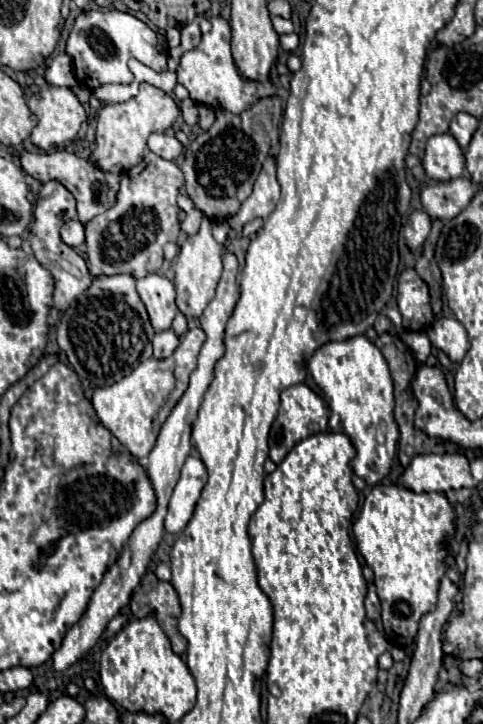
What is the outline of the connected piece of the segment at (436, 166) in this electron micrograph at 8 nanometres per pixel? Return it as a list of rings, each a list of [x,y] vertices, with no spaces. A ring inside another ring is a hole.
[[[450,133],[430,137],[426,143],[426,155],[422,167],[430,179],[450,181],[462,175],[464,171],[464,153]]]

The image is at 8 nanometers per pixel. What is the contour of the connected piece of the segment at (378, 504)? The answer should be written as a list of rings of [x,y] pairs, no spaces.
[[[376,485],[366,495],[352,533],[356,547],[374,571],[386,639],[410,647],[422,615],[434,611],[440,579],[446,573],[444,539],[454,533],[456,513],[444,493],[414,493],[398,485]]]

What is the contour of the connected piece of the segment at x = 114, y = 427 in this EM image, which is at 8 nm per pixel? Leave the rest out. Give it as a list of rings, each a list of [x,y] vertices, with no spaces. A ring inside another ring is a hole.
[[[190,327],[180,337],[180,345],[170,357],[166,359],[150,357],[148,361],[142,361],[136,369],[132,369],[130,375],[116,381],[114,385],[94,389],[92,405],[100,421],[118,437],[118,441],[136,459],[146,457],[154,449],[160,425],[166,421],[174,405],[180,401],[180,397],[188,389],[188,379],[190,379],[190,373],[196,369],[196,357],[204,339],[206,335],[200,327]]]

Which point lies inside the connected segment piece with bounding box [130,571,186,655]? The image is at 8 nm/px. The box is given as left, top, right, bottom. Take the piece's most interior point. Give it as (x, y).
(152, 596)

